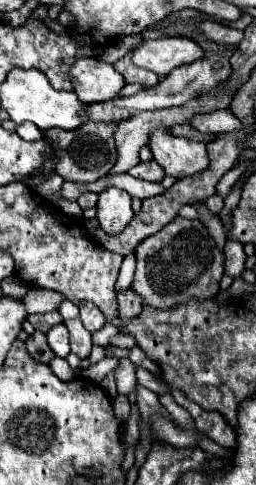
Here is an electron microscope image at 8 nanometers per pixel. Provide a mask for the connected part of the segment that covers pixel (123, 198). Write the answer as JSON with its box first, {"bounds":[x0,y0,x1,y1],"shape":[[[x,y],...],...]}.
{"bounds":[96,188,134,234],"shape":[[[108,188],[100,194],[96,204],[96,218],[106,234],[122,232],[134,212],[132,212],[132,196],[120,188]]]}

